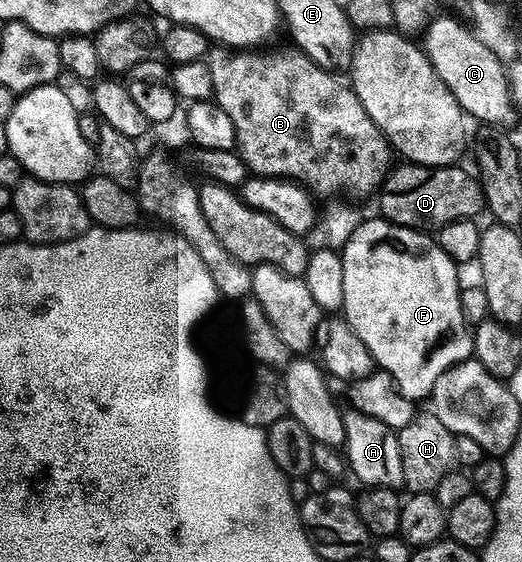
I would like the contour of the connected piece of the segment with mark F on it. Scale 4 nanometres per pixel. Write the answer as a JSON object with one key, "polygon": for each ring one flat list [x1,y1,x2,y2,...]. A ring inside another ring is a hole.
{"polygon":[[364,219,340,253,342,316,354,335,366,343,366,351,370,351,377,366,392,376,398,391,413,403,420,403,423,397,424,400,431,398,438,375,473,356,473,330,464,322,464,309,460,306,460,281,456,278,458,265,446,251,442,251,435,236,405,225,395,225,393,221,375,220]]}

